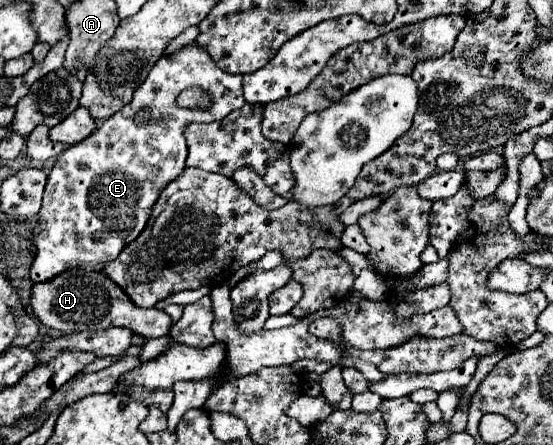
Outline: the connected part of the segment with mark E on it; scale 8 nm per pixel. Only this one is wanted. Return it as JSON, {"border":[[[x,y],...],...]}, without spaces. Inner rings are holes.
{"border":[[[195,43],[179,55],[161,57],[149,77],[135,89],[131,103],[109,117],[83,143],[67,147],[57,157],[35,225],[37,255],[31,279],[45,283],[69,269],[103,271],[143,231],[163,187],[183,173],[187,159],[185,127],[189,123],[221,121],[231,111],[241,109],[243,103],[241,75],[219,71]],[[193,85],[213,95],[211,109],[183,109],[177,105],[179,93]],[[143,109],[151,111],[149,121],[137,125],[135,117]]]}

